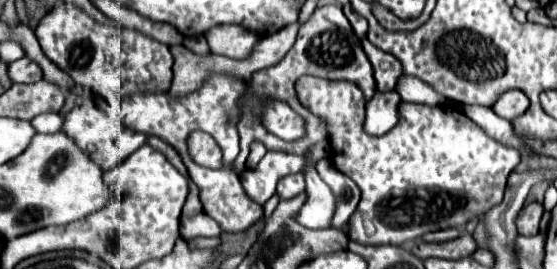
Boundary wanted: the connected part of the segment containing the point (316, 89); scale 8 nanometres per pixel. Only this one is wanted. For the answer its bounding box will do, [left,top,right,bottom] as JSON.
[295,75,521,245]

